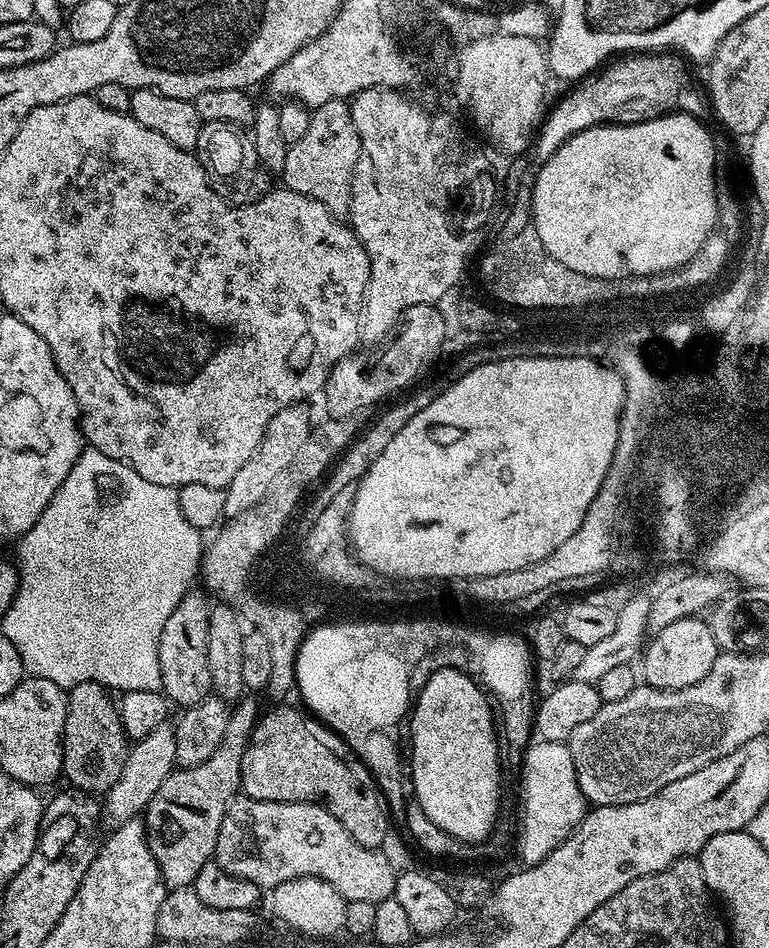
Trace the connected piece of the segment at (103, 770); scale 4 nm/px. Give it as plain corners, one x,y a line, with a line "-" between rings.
93,680
75,684
68,692
62,776
79,792
107,794
114,782
122,778
122,766
126,766
130,741
124,735
117,701
108,696
109,689

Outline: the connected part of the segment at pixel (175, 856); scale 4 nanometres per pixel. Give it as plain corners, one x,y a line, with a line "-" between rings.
248,699
235,701
229,711
228,729
218,750
214,750
214,754
198,766
177,767
168,775
166,782
158,786
158,794
150,798
148,807
142,813
150,854
154,854
160,877
169,889
195,885
198,870
213,859
224,812
240,792
242,754
262,715
259,702

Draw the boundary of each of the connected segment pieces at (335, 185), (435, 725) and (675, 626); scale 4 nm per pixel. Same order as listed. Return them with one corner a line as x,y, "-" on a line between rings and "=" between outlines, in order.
331,100
311,109
311,114
306,134
302,134
298,142
288,145
282,184
291,192
322,202
331,216
344,218
350,210
352,175
360,153
360,139
358,130
354,130
352,109
348,100
=
445,667
438,669
421,688
419,685
414,696
410,713
410,788
415,803
426,810
426,818
434,826
476,846
479,840
487,841
492,835
500,811
498,728
495,723
492,725
494,708
485,689
467,671
=
687,616
678,622
670,622
670,626
659,629
653,635
656,637
653,638
652,636
647,641
642,652
642,661
644,660
644,672
642,668
643,683
652,688
685,688
686,686
694,686
694,682
702,682
702,678
706,678
706,674
710,674
710,666
714,666
718,649
716,639
712,633
711,623
707,619
700,619
704,618

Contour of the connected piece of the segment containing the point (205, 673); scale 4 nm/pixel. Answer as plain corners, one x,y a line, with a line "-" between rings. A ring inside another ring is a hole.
192,590
181,598
178,606
174,606
174,614
166,618
166,626
162,626
162,638
158,642
162,691
173,705
180,704
181,709
201,704
214,692
210,678
210,658
206,654
210,600
207,595
204,596
199,596
196,590

